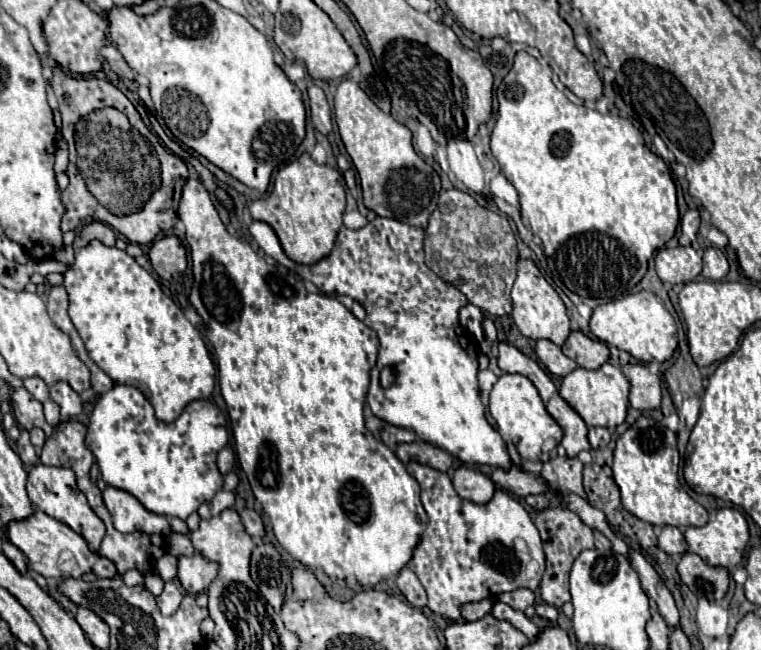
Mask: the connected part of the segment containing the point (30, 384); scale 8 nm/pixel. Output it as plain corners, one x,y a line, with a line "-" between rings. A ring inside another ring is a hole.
32,376
32,378
24,378
22,382
24,382
24,388
26,388
36,400
40,400
40,402
48,400
48,386
46,386
46,382
44,382
42,378

